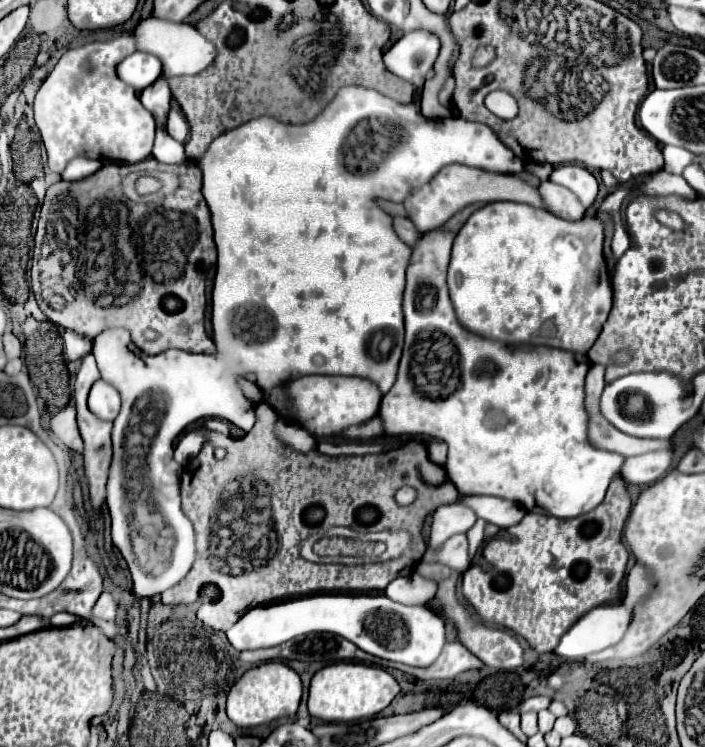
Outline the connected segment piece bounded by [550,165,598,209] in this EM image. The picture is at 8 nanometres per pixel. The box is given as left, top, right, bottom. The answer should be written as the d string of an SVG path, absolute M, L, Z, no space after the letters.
M560 165L560 167L556 167L550 175L550 181L570 189L586 209L594 203L594 199L598 195L596 177L580 165Z

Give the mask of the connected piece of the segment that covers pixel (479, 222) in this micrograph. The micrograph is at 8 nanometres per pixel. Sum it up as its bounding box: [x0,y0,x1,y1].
[448,201,612,353]

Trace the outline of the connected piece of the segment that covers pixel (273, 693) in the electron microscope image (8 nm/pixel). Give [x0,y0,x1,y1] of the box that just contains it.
[228,661,302,729]

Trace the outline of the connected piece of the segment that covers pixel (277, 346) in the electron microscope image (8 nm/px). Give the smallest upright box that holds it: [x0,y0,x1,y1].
[198,87,524,393]

